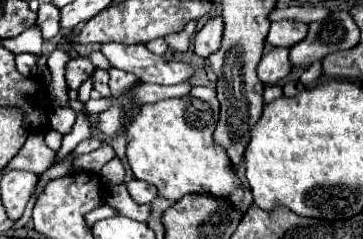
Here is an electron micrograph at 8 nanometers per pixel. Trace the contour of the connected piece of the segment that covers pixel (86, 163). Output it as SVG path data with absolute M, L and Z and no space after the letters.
M102 143L100 149L96 149L96 151L88 153L88 155L80 155L80 157L76 157L76 159L72 161L72 165L74 165L76 171L98 173L98 171L104 167L104 163L110 161L110 159L114 159L114 157L116 157L114 149L112 149L108 143Z

